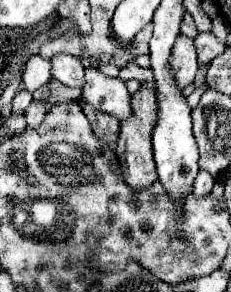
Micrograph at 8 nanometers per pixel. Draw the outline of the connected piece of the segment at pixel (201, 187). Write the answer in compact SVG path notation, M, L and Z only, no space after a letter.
M201 170L201 172L199 172L199 176L195 178L193 194L195 194L195 196L205 196L205 194L209 194L209 192L211 192L213 184L215 184L213 176L211 176L207 170Z

